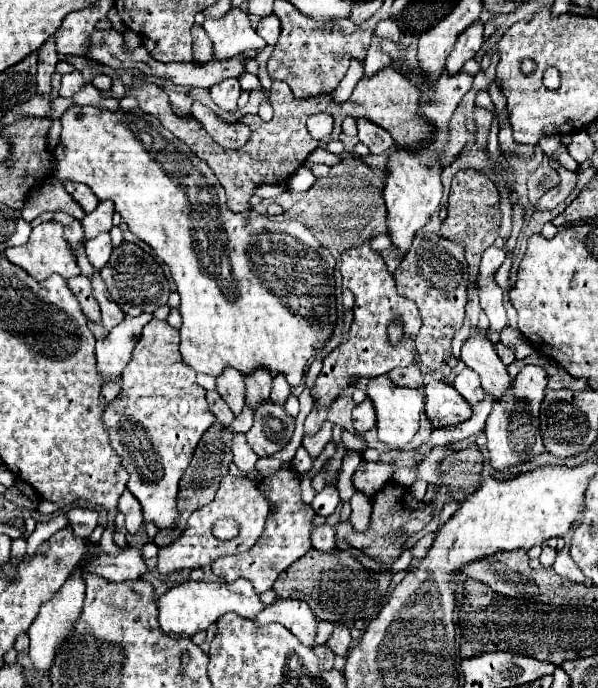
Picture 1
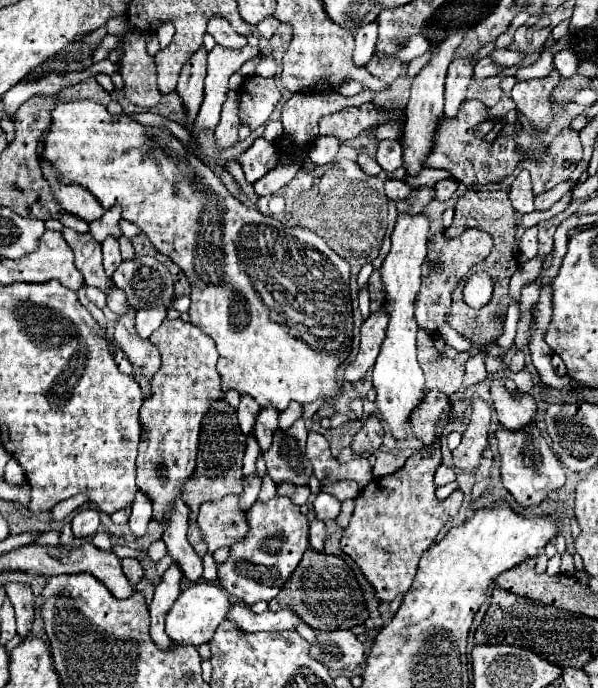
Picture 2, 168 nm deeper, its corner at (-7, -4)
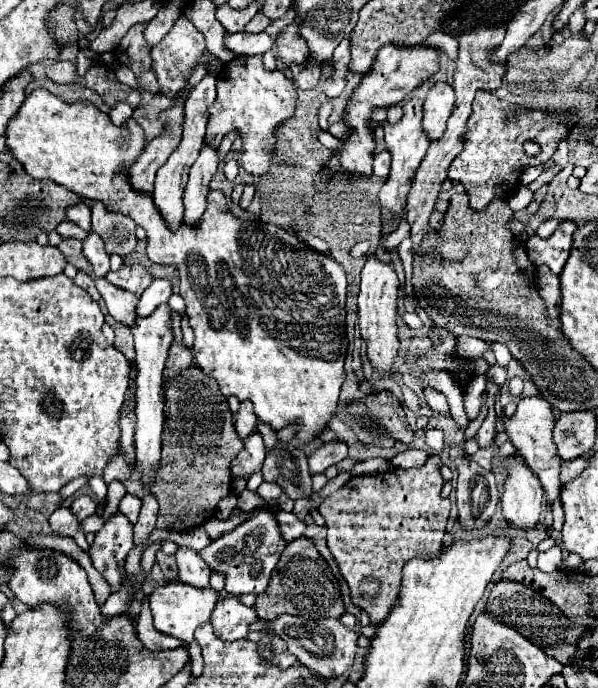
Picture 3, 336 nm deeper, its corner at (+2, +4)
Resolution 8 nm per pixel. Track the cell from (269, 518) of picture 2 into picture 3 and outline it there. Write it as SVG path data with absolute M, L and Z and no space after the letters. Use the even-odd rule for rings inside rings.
M270 501L270 505L256 507L250 517L240 523L240 527L232 529L228 535L222 535L220 539L214 539L206 549L202 549L198 555L208 563L212 571L218 571L226 577L226 591L230 595L244 595L254 593L260 595L266 591L270 573L276 567L280 553L286 549L286 539L280 535L280 525L276 523L276 501Z

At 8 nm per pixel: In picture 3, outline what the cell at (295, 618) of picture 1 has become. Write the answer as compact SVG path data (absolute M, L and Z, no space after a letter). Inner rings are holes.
M228 595L218 599L210 621L220 639L236 641L236 639L244 639L250 633L250 625L254 625L260 619L254 607L246 607L240 603L238 597Z

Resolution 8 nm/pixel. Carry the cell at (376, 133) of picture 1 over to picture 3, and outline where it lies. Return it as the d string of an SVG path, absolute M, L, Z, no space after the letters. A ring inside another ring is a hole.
M380 151L374 155L374 175L378 177L386 177L390 173L390 153L388 151Z

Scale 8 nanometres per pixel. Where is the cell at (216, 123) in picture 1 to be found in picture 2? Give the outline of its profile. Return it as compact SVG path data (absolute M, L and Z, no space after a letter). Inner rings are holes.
M259 137L243 155L241 155L241 167L245 171L247 183L255 183L263 175L267 175L271 169L275 169L279 163L279 151L273 143L267 143L263 137Z

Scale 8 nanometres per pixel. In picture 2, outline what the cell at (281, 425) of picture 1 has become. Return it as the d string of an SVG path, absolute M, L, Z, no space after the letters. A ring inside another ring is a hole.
M297 419L293 427L287 431L277 429L277 433L273 435L271 449L263 455L269 477L273 479L275 485L281 483L309 485L313 465L305 457L305 441L307 441L307 429L303 419Z

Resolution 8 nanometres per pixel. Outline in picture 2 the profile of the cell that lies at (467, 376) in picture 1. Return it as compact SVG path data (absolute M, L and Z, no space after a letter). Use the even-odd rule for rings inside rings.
M473 399L471 407L473 413L471 413L469 427L463 433L459 447L453 449L453 463L465 473L475 473L479 467L479 461L487 447L487 431L491 419L491 409L485 405L483 399Z

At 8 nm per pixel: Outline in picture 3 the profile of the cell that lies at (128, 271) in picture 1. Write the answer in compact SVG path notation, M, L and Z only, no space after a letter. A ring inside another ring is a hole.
M122 265L118 271L110 271L106 279L134 295L142 295L142 291L152 283L152 275L144 265Z

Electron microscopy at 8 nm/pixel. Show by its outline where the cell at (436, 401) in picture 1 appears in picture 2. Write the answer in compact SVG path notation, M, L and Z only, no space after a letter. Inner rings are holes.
M427 391L425 399L419 405L421 407L417 407L413 415L409 415L411 431L419 441L423 441L423 445L431 445L435 441L439 415L443 413L443 409L449 407L449 399L439 391Z

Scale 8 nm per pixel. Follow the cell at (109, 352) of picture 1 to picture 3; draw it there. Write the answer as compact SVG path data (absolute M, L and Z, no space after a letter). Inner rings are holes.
M154 279L150 287L140 295L140 301L136 305L136 315L146 317L150 315L158 305L166 303L172 295L172 283L168 279Z

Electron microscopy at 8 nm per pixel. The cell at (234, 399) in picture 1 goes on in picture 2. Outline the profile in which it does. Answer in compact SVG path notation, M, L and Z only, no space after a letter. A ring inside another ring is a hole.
M243 395L241 397L241 405L237 409L237 417L239 417L239 425L241 425L241 431L245 435L249 435L255 427L255 419L257 419L257 413L261 411L259 403L255 399L249 399L249 395Z

